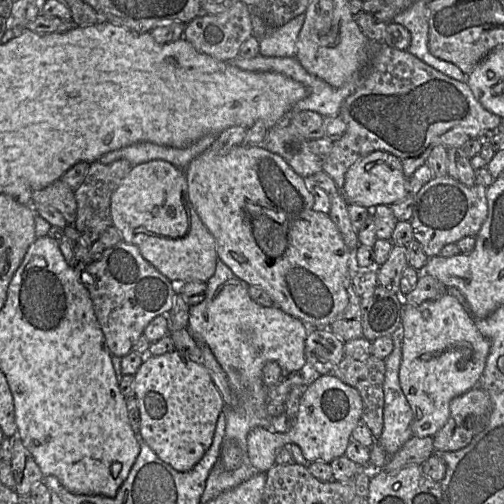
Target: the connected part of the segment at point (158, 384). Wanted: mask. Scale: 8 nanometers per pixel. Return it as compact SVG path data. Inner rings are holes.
M173 350L149 357L134 377L141 436L162 461L179 472L190 471L210 448L218 417L225 409L208 370L185 353Z

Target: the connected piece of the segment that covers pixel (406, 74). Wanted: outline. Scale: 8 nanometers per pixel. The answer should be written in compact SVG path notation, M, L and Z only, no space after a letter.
M385 43L367 65L364 83L343 102L339 116L347 128L344 135L333 142L330 154L322 158L322 171L333 179L340 191L344 186L347 170L359 159L374 151L385 151L399 158L405 177L411 180L414 172L427 162L435 146L462 147L468 140L476 138L484 130L494 130L503 121L500 116L481 105L467 82L453 79L407 50L392 48Z

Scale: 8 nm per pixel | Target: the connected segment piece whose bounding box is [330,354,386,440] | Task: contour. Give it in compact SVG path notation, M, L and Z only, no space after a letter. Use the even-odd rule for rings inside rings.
M374 355L356 360L344 356L330 374L354 387L363 401L361 420L370 429L374 440L383 430L385 360Z

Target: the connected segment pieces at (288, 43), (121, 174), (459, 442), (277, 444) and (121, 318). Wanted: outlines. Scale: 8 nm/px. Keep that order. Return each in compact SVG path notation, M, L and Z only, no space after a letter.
M303 13L278 28L271 28L259 39L259 54L265 57L295 57L296 41L304 17Z
M119 159L110 164L102 164L94 161L89 164L85 179L81 185L74 190L77 203L77 215L74 227L78 230L87 246L90 247L97 241L100 234L112 225L111 196L123 179L129 174L133 165L125 160Z
M480 386L453 398L447 422L432 437L435 453L467 446L486 427L491 411L490 397Z
M257 427L250 431L247 438L247 453L251 464L259 473L266 473L276 465L276 455L283 446L290 445L288 431L271 433Z
M125 241L106 248L99 260L87 264L80 273L80 279L90 293L95 316L111 354L120 358L132 351L151 320L159 315L167 315L173 307L175 290L170 280L142 257L138 247Z

